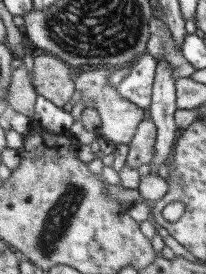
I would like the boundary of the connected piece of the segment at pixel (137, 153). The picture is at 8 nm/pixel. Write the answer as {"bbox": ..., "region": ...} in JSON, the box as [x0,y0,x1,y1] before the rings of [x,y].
{"bbox":[125,119,157,170],"region":[[[143,119],[133,140],[128,144],[129,151],[125,164],[135,170],[141,165],[149,164],[155,155],[155,139],[157,139],[155,123],[151,119]]]}

